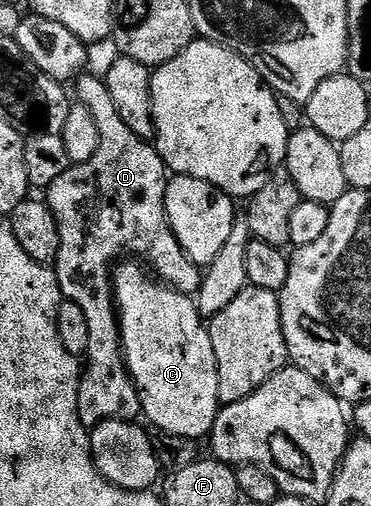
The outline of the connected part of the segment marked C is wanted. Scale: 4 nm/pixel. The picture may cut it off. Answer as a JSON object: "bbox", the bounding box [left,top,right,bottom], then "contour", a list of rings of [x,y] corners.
{"bbox":[113,262,221,441],"contour":[[[123,262],[114,269],[113,291],[123,358],[127,361],[145,420],[147,416],[146,423],[190,440],[202,441],[210,437],[221,407],[217,394],[217,354],[213,354],[211,333],[204,317],[199,315],[194,299],[186,292],[164,286],[139,262]]]}

